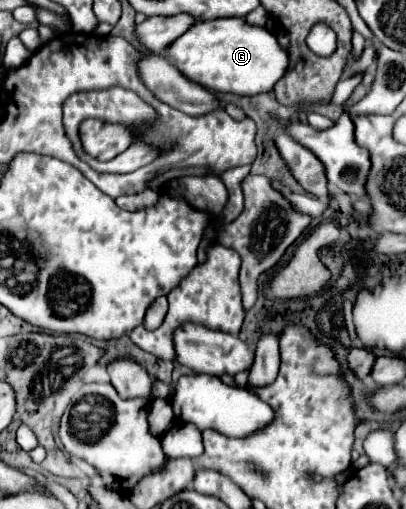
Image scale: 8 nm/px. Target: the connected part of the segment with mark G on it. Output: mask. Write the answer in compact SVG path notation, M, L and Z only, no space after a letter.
M220 18L220 20L204 20L190 26L172 46L168 46L166 56L174 60L174 66L192 82L202 84L214 92L232 92L240 96L254 96L274 88L274 84L282 78L288 68L288 52L278 46L276 36L260 26L250 26L244 18Z

